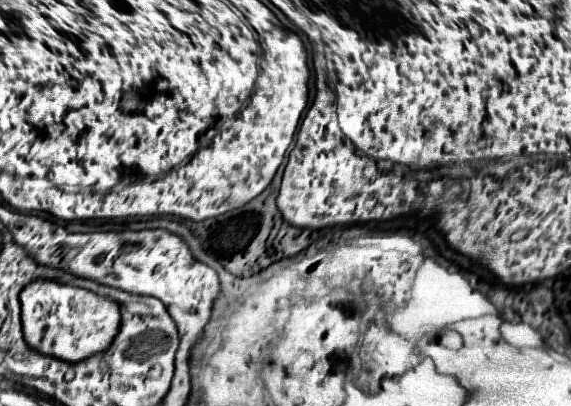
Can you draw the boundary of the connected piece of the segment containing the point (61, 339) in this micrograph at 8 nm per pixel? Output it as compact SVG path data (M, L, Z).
M33 281L21 293L21 322L31 347L73 363L103 351L113 341L119 331L119 303L55 281Z

